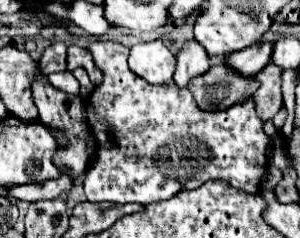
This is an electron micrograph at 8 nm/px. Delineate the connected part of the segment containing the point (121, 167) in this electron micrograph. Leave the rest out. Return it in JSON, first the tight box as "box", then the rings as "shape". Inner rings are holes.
{"box":[84,42,272,204],"shape":[[[92,42],[88,50],[104,74],[102,84],[96,86],[86,104],[88,124],[98,140],[98,156],[90,164],[84,180],[84,192],[90,202],[152,204],[168,200],[182,190],[198,188],[212,178],[224,180],[232,188],[248,194],[260,192],[262,178],[268,172],[268,148],[272,140],[264,132],[264,122],[256,116],[252,102],[234,104],[222,112],[204,112],[192,100],[192,94],[186,88],[178,88],[174,80],[170,84],[154,86],[132,74],[128,68],[130,48],[118,42]]]}

